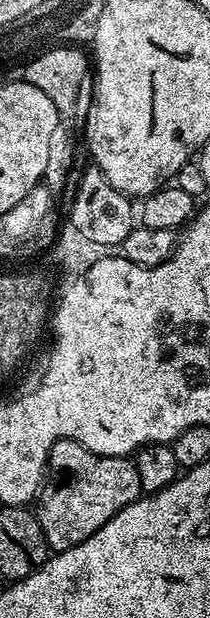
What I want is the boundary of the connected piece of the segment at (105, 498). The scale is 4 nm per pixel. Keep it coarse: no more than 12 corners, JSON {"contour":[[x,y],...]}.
{"contour":[[58,439],[37,514],[52,552],[140,498],[130,458]]}

